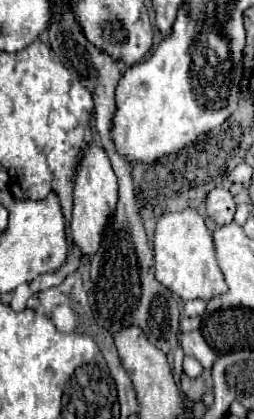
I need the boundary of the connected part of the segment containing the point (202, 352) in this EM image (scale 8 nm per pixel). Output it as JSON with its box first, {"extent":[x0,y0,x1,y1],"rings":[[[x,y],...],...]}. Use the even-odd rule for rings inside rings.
{"extent":[180,331,216,377],"rings":[[[190,331],[190,333],[184,333],[180,337],[182,341],[182,347],[186,351],[186,355],[194,357],[196,361],[200,361],[200,365],[204,367],[204,373],[206,377],[210,377],[210,371],[212,371],[212,363],[216,361],[216,351],[204,341],[204,337],[200,335],[200,331]]]}

